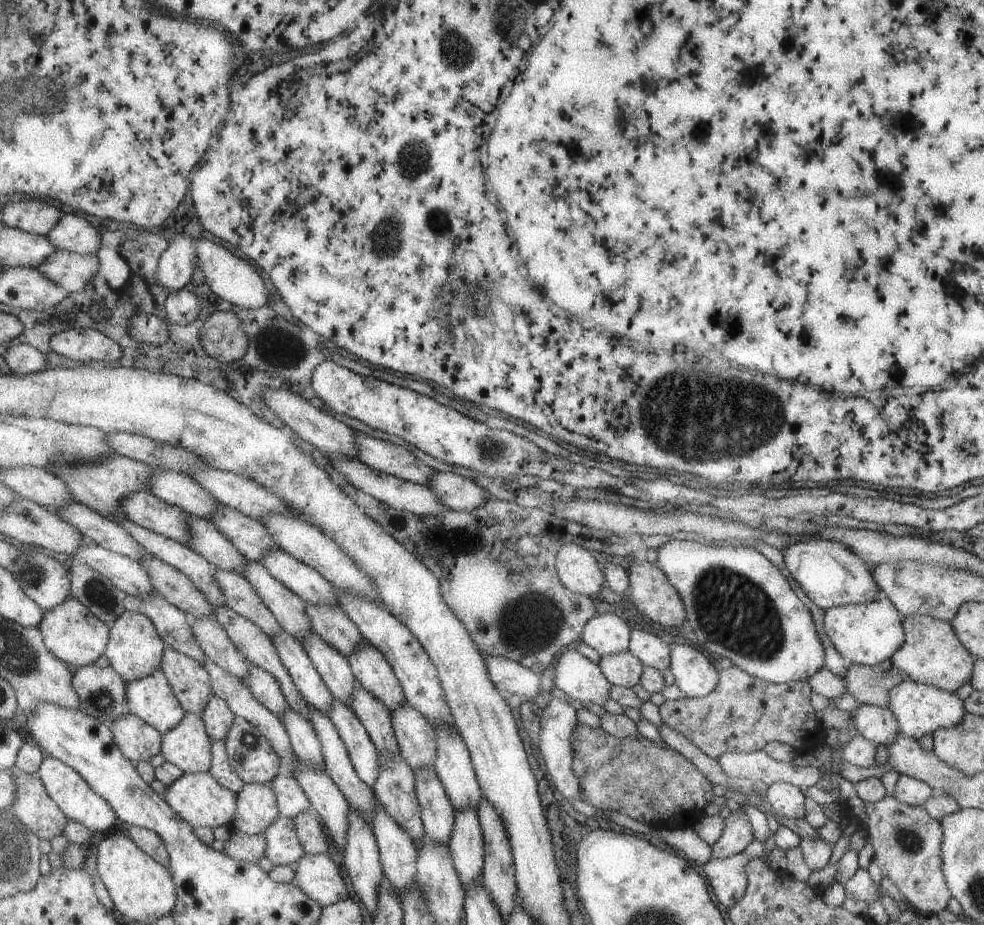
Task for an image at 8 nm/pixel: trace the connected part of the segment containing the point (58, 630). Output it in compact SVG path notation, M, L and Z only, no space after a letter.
M73 596L60 606L45 611L39 628L42 630L47 648L74 669L93 664L101 658L106 653L110 641L111 626L99 620L83 602L79 602Z

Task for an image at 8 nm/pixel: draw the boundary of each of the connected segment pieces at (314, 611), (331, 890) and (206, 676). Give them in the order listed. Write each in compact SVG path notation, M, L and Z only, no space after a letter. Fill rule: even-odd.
M308 604L307 614L313 630L321 635L329 646L337 648L345 658L355 652L355 646L365 640L357 623L339 606L331 604Z
M306 854L293 867L296 885L321 906L335 904L349 896L345 876L331 854Z
M166 645L161 669L169 677L177 698L187 713L203 715L214 695L212 676L192 656Z

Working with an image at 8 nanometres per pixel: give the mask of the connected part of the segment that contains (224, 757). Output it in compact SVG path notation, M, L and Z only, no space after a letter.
M226 740L214 741L212 753L213 758L210 773L216 777L225 788L239 794L239 792L245 788L246 782L241 778L240 774L235 772L232 761L229 760Z

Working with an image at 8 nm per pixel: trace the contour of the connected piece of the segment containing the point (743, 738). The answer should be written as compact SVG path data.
M731 665L721 669L717 686L709 694L700 699L683 696L665 700L658 710L665 726L690 739L713 760L725 752L749 754L771 741L787 744L797 752L812 752L823 745L825 729L815 720L816 711L809 704L811 693L807 681L771 684Z

